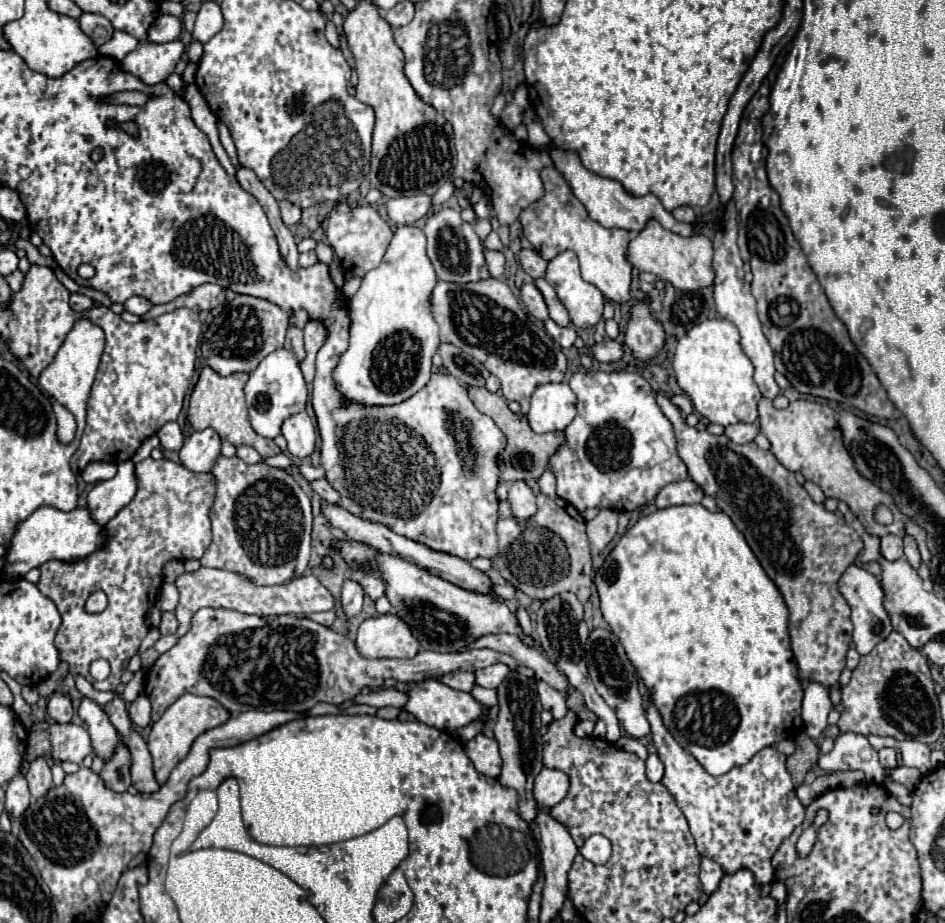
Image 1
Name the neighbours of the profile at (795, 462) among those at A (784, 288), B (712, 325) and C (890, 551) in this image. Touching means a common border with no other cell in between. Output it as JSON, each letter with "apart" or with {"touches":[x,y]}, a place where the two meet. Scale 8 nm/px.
{"A":{"touches":[812,397]},"B":{"touches":[757,410]},"C":{"touches":[892,534]}}

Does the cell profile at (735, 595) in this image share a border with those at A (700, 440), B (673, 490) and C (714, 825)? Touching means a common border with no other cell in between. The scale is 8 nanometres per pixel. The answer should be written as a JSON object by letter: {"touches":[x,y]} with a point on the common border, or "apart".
{"A":{"touches":[772,582]},"B":{"touches":[679,504]},"C":{"touches":[692,754]}}

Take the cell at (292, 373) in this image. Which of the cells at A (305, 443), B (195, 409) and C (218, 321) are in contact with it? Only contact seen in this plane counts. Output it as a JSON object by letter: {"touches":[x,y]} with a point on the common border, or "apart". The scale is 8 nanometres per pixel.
{"A":{"touches":[286,418]},"B":{"touches":[248,415]},"C":{"touches":[264,357]}}

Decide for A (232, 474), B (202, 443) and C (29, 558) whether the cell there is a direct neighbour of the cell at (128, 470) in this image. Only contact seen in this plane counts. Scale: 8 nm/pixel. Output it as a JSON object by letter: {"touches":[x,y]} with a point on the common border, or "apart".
{"A":"apart","B":"apart","C":{"touches":[93,518]}}

